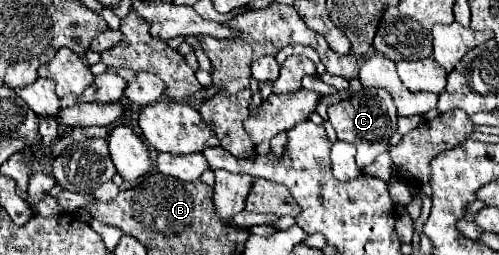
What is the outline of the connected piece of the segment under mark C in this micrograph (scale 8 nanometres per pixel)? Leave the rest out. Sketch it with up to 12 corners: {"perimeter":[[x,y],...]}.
{"perimeter":[[385,90],[331,104],[337,138],[357,166],[387,150],[397,114]]}

